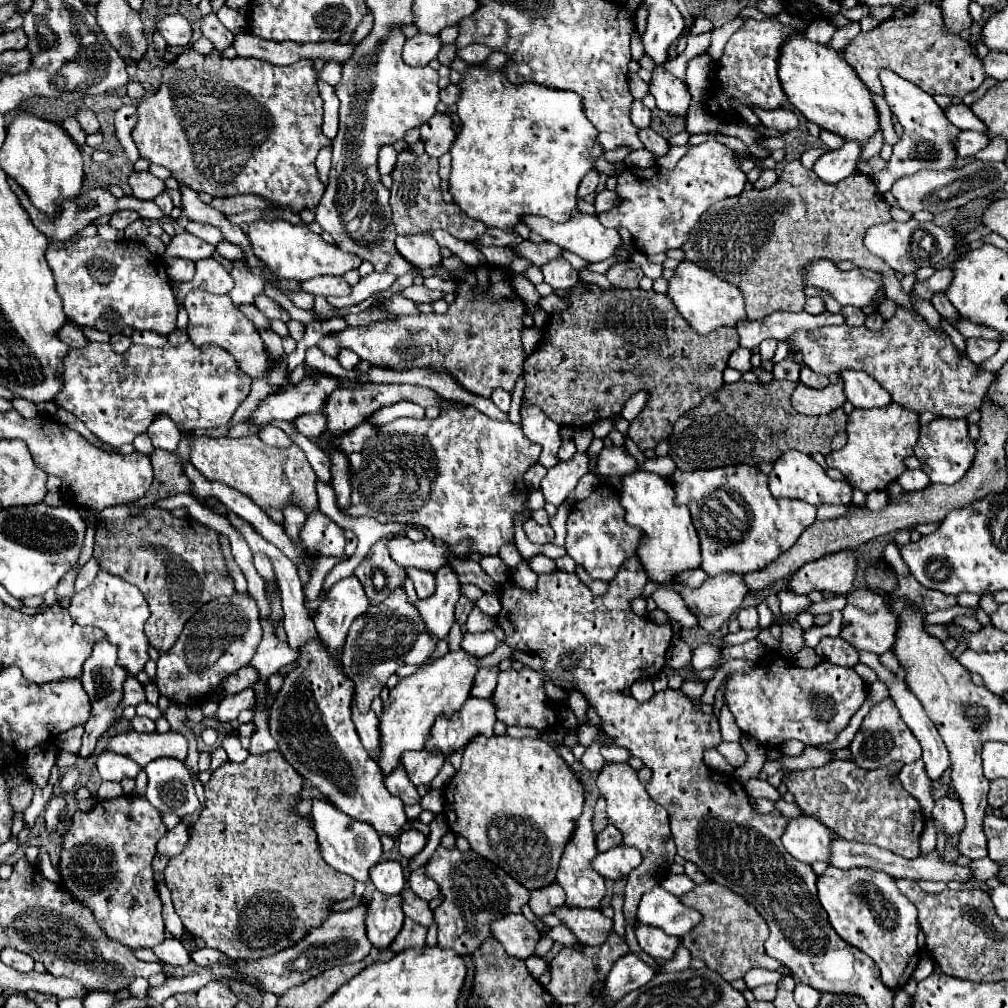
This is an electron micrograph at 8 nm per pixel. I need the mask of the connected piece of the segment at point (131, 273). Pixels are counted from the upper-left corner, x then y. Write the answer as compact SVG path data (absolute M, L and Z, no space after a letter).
M81 238L79 242L51 242L45 252L47 264L53 272L57 292L63 300L65 316L79 324L97 328L107 334L123 332L125 328L133 330L151 330L159 336L169 336L175 330L177 320L177 300L171 292L171 284L165 272L165 264L159 256L151 254L143 242L135 240L117 240L105 242L101 238Z

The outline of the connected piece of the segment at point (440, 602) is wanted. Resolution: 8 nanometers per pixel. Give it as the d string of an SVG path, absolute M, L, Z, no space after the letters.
M439 568L435 572L435 594L425 600L417 600L417 608L427 624L427 630L437 638L445 638L449 634L451 624L455 622L455 602L461 596L459 580L455 570Z

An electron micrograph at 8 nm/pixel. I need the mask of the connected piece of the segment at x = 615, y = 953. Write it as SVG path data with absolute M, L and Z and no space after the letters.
M611 930L607 942L603 942L599 946L587 946L587 944L583 944L581 948L563 946L561 952L551 960L551 982L547 986L547 992L561 1006L563 1004L579 1004L585 998L585 994L591 992L595 982L607 978L607 974L611 972L611 964L627 952L629 952L629 946L627 946L625 938L621 938L615 930Z

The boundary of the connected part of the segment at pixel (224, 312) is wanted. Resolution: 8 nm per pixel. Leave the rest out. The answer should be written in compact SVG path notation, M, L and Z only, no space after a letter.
M195 294L187 302L183 302L187 314L189 314L189 326L187 326L187 336L189 340L199 346L199 344L215 344L221 346L223 350L231 352L235 356L237 366L249 374L253 380L265 378L271 390L281 390L283 386L289 384L289 370L287 370L287 356L281 360L271 360L259 330L253 326L249 318L245 318L237 306L231 302L229 296L215 296L215 294Z

